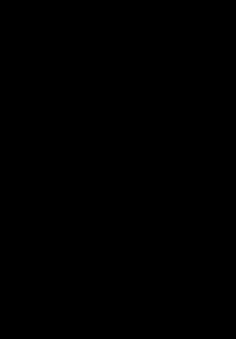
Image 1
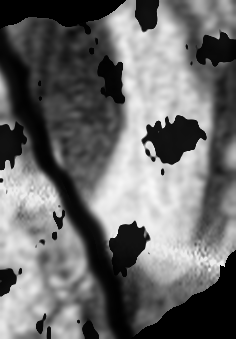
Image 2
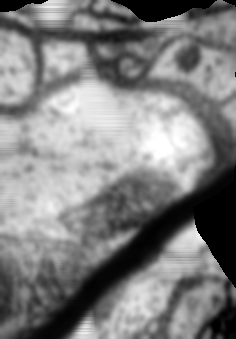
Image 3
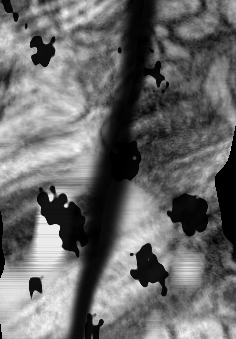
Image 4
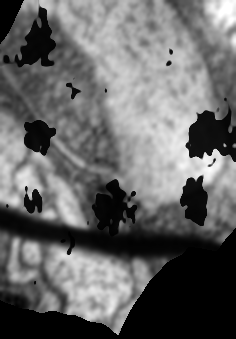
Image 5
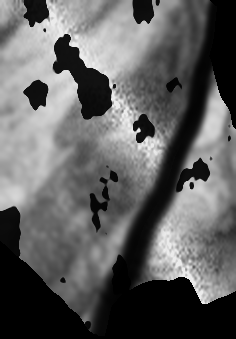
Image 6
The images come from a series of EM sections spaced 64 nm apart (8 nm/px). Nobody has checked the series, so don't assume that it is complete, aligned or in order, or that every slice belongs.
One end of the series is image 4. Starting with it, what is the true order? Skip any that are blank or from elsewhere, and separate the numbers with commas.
4, 5, 2, 6, 3

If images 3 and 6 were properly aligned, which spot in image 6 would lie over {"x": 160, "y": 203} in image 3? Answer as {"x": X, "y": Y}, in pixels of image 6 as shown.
{"x": 147, "y": 107}

